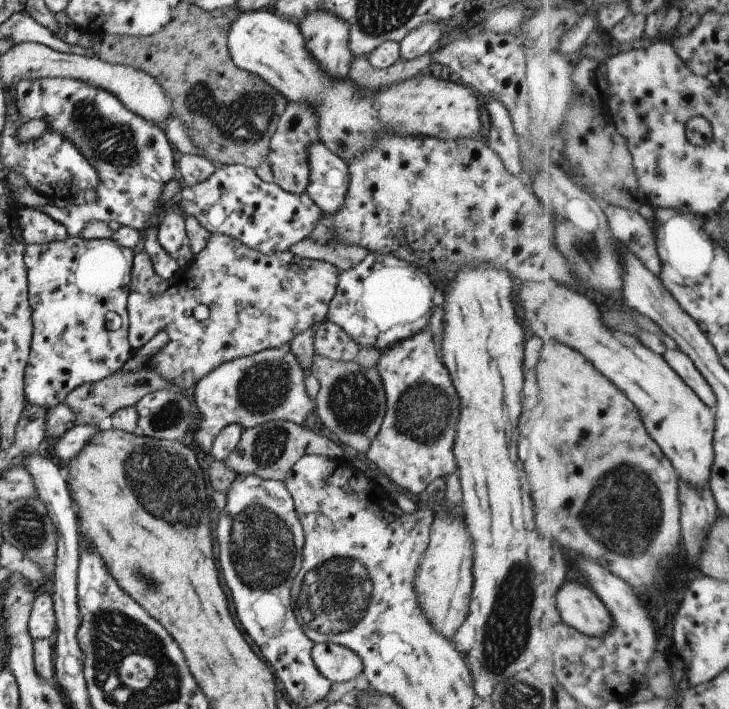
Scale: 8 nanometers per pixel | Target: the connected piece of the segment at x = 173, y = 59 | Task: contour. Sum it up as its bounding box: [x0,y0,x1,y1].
[97,1,288,170]

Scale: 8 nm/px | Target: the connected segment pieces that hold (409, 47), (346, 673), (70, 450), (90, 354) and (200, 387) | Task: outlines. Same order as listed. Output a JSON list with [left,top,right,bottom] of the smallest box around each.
[[399,22,447,61],[311,643,363,684],[48,425,99,463],[23,237,135,408],[194,343,315,453]]

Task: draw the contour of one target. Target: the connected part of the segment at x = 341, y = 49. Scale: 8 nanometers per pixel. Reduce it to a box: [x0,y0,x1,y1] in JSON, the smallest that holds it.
[299,11,354,79]

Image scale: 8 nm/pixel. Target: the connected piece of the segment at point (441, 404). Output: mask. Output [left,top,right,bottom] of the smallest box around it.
[363,330,461,498]

